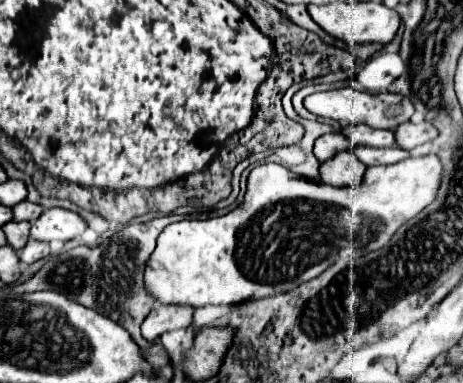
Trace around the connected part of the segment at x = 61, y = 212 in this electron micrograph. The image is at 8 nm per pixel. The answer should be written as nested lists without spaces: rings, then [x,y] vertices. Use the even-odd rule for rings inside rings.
[[[50,208],[44,210],[38,220],[30,226],[30,238],[40,242],[68,242],[72,238],[78,238],[86,230],[86,222],[70,210],[64,208]]]

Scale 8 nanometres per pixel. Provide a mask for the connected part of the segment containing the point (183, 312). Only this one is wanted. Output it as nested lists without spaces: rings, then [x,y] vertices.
[[[156,304],[146,320],[142,322],[142,336],[148,342],[154,342],[160,338],[164,332],[178,330],[178,328],[188,328],[192,324],[192,308],[190,306],[164,306]]]

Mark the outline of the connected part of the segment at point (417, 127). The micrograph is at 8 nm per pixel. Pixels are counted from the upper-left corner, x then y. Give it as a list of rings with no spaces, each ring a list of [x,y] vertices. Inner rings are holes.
[[[404,122],[396,128],[396,144],[404,150],[412,150],[420,144],[426,144],[438,136],[438,130],[430,122]]]

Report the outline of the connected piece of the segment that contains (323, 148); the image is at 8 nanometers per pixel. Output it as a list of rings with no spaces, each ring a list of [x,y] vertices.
[[[330,132],[330,134],[324,134],[316,140],[314,156],[320,162],[324,162],[324,160],[330,160],[334,154],[338,154],[346,148],[350,148],[350,140],[346,140],[346,136],[342,136],[342,132]]]

